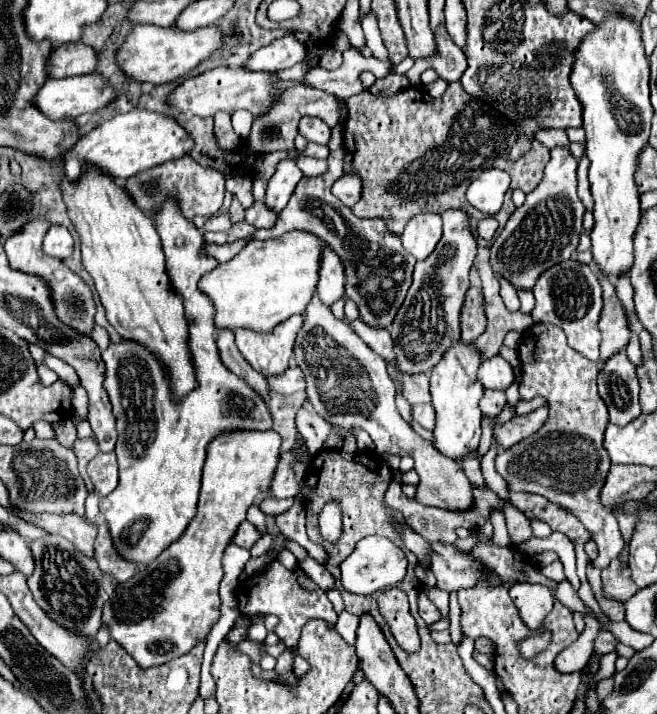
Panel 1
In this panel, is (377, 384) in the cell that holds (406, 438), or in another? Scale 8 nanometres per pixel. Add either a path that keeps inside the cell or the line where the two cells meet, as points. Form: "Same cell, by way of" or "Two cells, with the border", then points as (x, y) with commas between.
Same cell, by way of (385, 411)

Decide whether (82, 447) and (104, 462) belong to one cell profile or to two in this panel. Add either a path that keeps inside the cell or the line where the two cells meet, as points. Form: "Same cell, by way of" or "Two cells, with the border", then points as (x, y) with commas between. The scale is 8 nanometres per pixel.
Two cells, with the border (97, 493), (95, 486), (93, 485), (93, 482), (91, 481), (89, 474), (87, 473), (87, 469), (88, 464), (100, 452)

